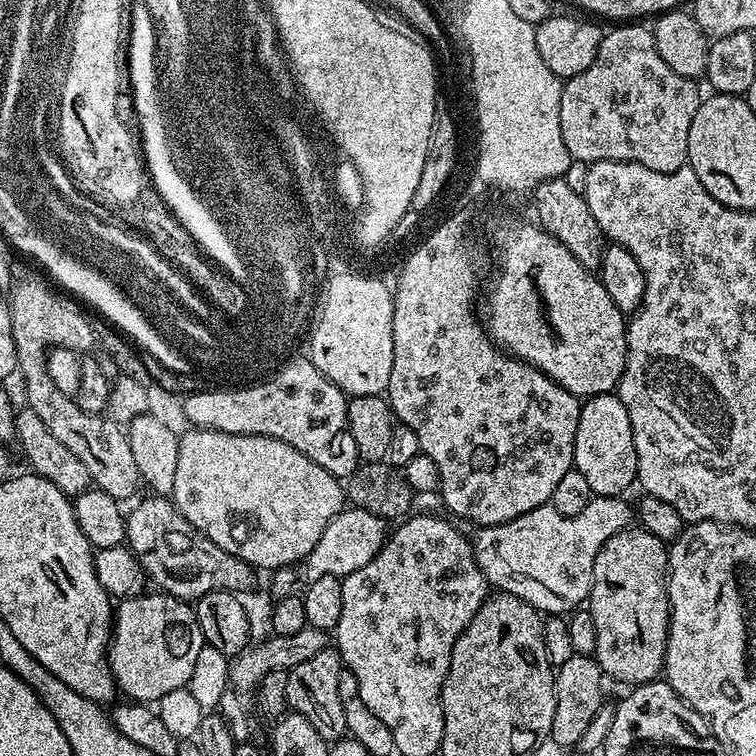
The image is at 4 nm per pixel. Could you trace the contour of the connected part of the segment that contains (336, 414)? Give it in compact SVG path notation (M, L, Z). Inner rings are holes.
M308 364L288 368L280 380L269 382L268 388L252 388L252 392L241 392L236 386L217 388L217 392L196 392L185 398L184 416L189 425L239 436L269 436L281 440L337 478L351 476L361 463L358 446L354 446L348 429L349 397L334 382L316 376Z

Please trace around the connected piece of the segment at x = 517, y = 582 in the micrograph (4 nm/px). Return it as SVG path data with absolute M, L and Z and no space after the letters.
M593 496L592 501L586 506L586 510L582 510L576 516L563 516L562 514L558 514L558 510L554 510L551 503L546 503L541 508L535 508L526 514L522 514L518 518L514 518L508 524L489 524L481 527L479 531L477 531L480 533L478 533L477 536L474 536L474 539L472 540L472 552L476 556L478 566L482 570L482 574L489 585L495 586L499 591L508 592L512 596L522 598L527 604L531 604L532 607L541 614L568 614L573 610L579 609L588 599L588 591L592 589L594 558L598 554L598 550L602 550L602 546L607 540L614 538L614 534L624 531L625 528L633 523L634 508L633 505L631 508L626 501L627 499L618 496Z

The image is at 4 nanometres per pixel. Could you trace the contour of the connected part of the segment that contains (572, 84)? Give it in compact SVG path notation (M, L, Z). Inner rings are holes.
M624 22L603 33L598 54L582 74L574 74L563 81L560 99L560 125L562 142L573 160L597 164L600 160L624 160L628 164L641 164L650 170L673 172L688 163L690 122L698 110L702 93L696 89L695 79L674 74L654 46L651 27L640 22Z

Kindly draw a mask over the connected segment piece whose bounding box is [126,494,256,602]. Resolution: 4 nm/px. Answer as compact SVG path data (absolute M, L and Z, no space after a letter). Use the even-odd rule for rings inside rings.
M158 495L146 497L132 512L127 515L127 545L138 557L140 565L144 568L145 575L161 587L167 595L173 596L185 602L194 602L212 592L243 592L255 587L255 569L244 560L238 560L236 556L206 538L196 527L187 522L185 516L177 510L171 499Z

